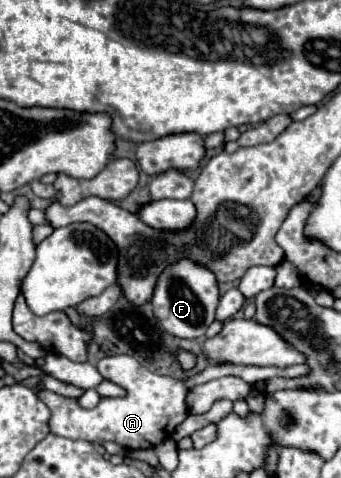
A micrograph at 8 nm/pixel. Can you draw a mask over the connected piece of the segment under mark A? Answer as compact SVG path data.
M110 356L102 358L98 362L100 374L122 386L126 390L124 398L100 398L98 406L86 410L80 408L74 398L64 398L60 394L54 394L50 390L40 390L40 400L50 408L50 432L74 438L74 440L86 440L86 442L118 442L124 448L154 448L162 440L170 438L174 428L184 422L188 416L186 406L186 394L188 388L184 382L160 376L144 368L138 360L132 360L132 356Z

